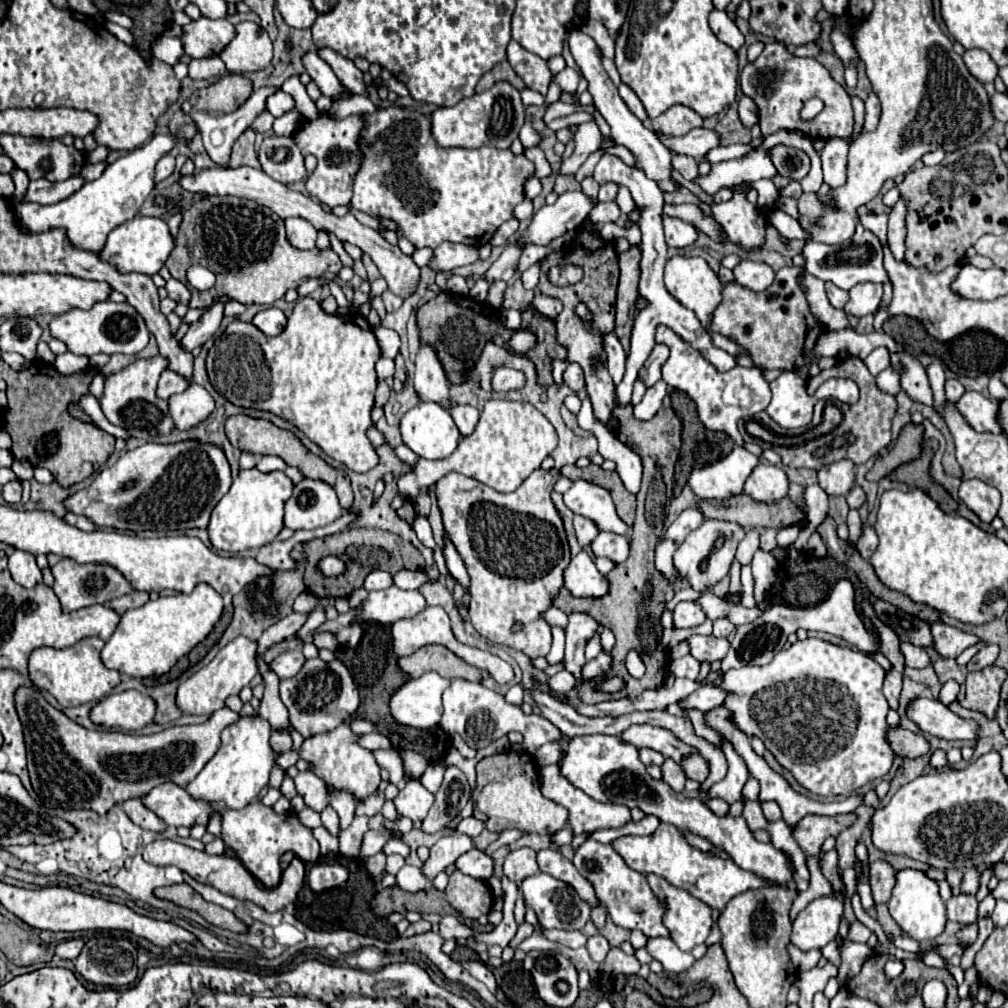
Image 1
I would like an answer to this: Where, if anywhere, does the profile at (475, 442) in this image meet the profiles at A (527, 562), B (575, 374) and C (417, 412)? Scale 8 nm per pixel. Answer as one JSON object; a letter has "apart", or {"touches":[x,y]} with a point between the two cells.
{"A":{"touches":[485,483]},"B":"apart","C":{"touches":[443,457]}}

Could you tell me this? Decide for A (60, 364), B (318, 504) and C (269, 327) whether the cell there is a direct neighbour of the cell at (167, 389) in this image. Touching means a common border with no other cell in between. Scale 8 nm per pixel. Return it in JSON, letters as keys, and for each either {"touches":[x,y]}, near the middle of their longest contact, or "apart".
{"A":"apart","B":"apart","C":"apart"}

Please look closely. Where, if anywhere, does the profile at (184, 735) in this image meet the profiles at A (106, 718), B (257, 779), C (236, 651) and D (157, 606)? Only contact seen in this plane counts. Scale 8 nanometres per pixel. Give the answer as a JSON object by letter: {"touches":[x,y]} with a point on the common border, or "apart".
{"A":{"touches":[121,730]},"B":{"touches":[214,754]},"C":{"touches":[216,710]},"D":"apart"}

